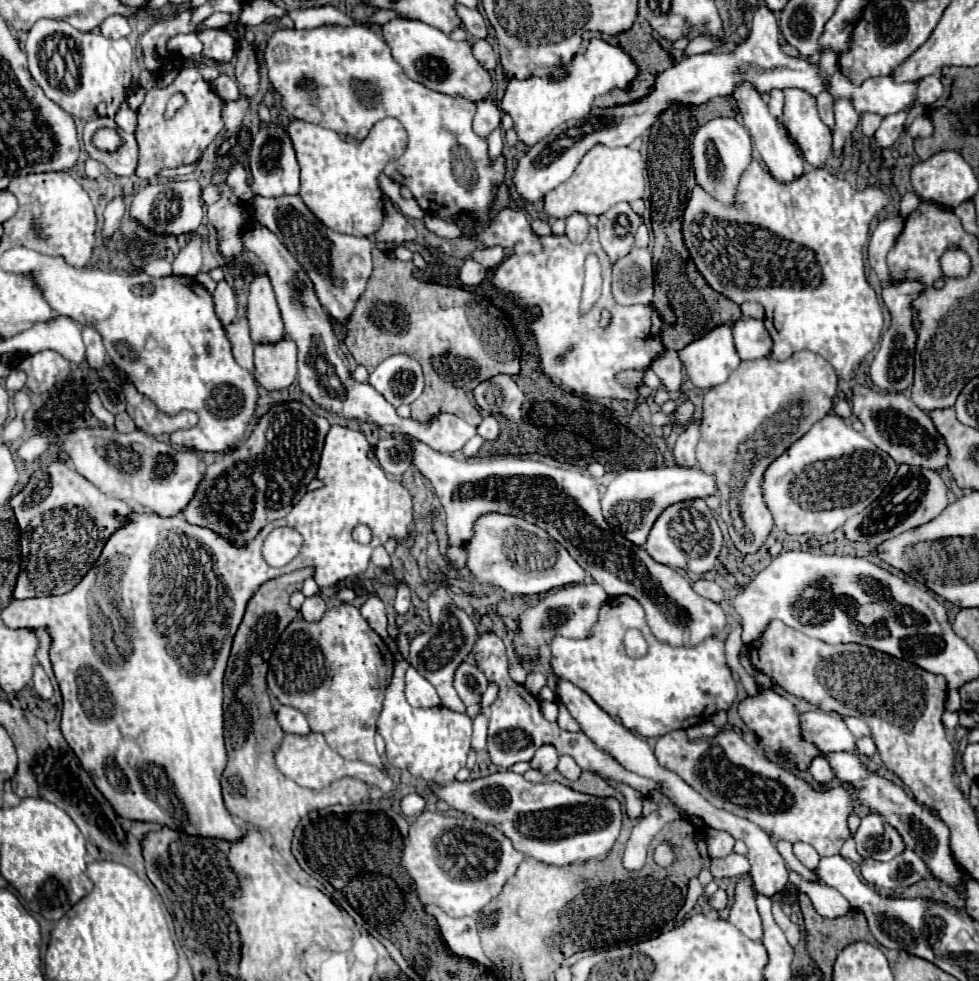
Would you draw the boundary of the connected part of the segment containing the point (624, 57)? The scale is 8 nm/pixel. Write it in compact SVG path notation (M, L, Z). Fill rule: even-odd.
M592 38L584 54L576 54L570 60L564 76L530 76L526 80L510 78L500 106L506 114L512 116L518 140L526 146L534 146L566 120L588 116L596 96L604 96L612 88L630 90L638 74L640 68L628 52L624 52L620 46L604 42L602 38Z

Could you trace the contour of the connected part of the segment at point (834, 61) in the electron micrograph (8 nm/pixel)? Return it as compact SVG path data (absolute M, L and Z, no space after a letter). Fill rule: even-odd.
M826 48L824 54L820 56L820 66L822 66L822 74L834 74L838 70L838 58L834 56L834 50Z

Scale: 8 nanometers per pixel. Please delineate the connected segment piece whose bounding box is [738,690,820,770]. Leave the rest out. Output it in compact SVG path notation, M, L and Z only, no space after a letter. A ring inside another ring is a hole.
M760 690L760 696L742 700L740 706L738 706L738 714L744 720L744 724L758 734L760 744L766 750L772 750L772 752L780 752L782 750L782 752L786 752L800 770L808 768L810 762L812 762L812 758L820 754L818 748L810 746L800 736L800 724L798 724L798 712L796 712L796 708L786 698L782 698L780 694L776 694L774 690Z

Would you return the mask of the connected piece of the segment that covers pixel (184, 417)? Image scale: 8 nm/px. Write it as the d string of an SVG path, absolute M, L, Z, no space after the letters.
M132 384L124 386L124 394L128 402L126 412L134 420L136 428L140 428L146 434L152 434L152 436L172 434L174 430L190 428L190 426L196 426L198 422L198 416L194 412L180 412L178 416L166 416L158 412L158 408L146 396L142 396Z

